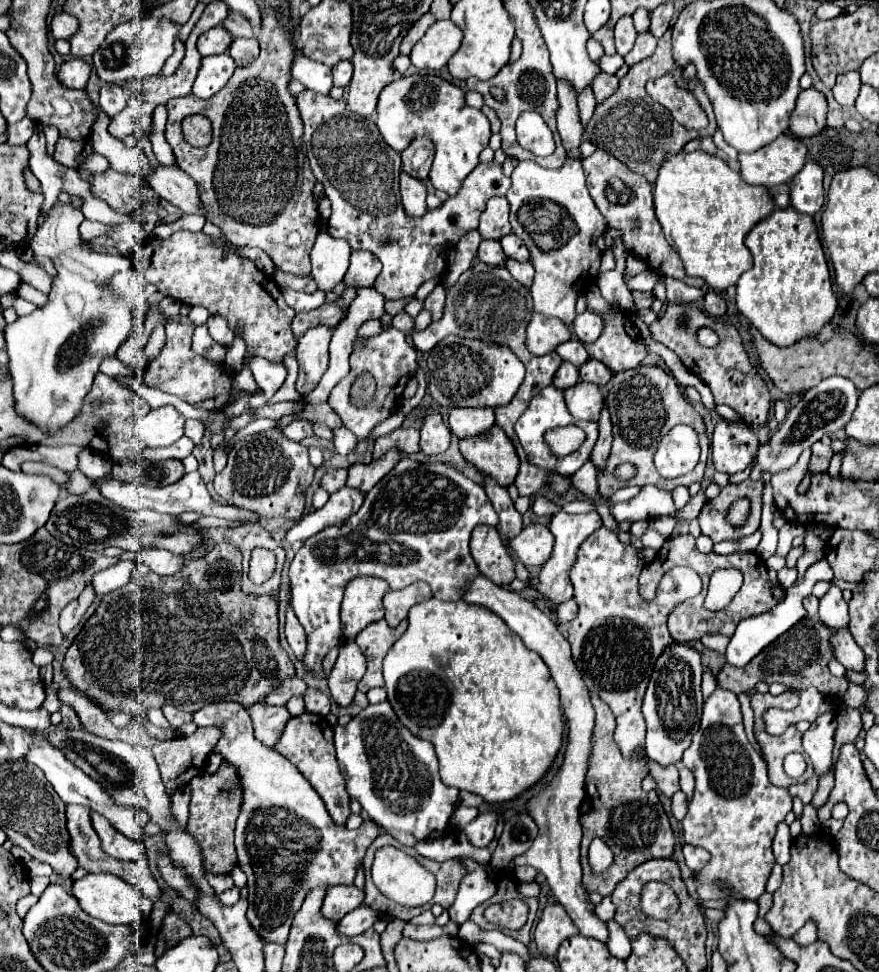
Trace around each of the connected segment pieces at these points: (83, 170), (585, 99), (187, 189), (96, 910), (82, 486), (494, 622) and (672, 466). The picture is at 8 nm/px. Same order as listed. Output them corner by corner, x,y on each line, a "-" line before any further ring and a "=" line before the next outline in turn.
92,153
92,155
82,163
82,167
78,167
78,173
80,173
84,179
88,179
92,173
102,173
102,171
106,171
108,167
110,167
110,163
108,163
106,157
102,157
102,155
98,155
98,153
=
588,87
588,89
580,91
580,95
578,95
578,109
580,109
580,119
582,119
584,125
586,125
586,121
592,117
594,107
596,107
596,101
594,101
592,89
=
176,165
152,167
152,173
148,175
148,183
162,199
176,205
184,213
200,211
200,201
196,201
194,181
=
94,873
94,875
86,875
78,881
74,881
72,895
78,899
80,907
88,915
102,919
104,923
112,923
112,925
126,925
126,923
132,925
136,921
146,921
152,911
152,905
154,905
136,887
128,885
126,881
122,881
120,877
116,877
112,873
=
76,469
76,471
72,471
72,473
68,473
68,477
70,477
70,481
68,481
68,485
66,485
66,491
68,493
86,493
92,485
90,485
90,481
=
428,599
408,613
406,633
384,659
388,701
398,719
420,739
434,745
440,777
446,785
480,795
488,805
502,805
532,789
552,767
562,739
564,717
558,689
542,657
530,651
504,621
486,607
466,601
=
676,425
666,433
654,453
654,465
662,477
680,477
692,471
700,457
698,433
688,425

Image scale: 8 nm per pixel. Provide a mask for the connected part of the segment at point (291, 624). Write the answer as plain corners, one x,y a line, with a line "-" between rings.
290,605
286,611
286,639
288,639
294,655
302,661
306,655
306,635
304,635
304,627
298,623

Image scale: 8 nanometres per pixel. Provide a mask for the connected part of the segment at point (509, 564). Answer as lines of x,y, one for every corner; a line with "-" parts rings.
478,525
472,533
470,551
480,573
490,581
494,581
496,585
510,585
512,579
516,577
514,561
508,549
504,547
498,529

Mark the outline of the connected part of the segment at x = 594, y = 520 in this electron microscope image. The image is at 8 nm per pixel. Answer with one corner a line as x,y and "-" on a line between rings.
564,511
556,513
556,515
552,517
552,521
550,521
550,531
552,531
552,535
554,535
554,539
556,539
554,549
552,549
552,555
550,555
550,559
542,565
540,573
530,579
530,587
536,589
542,597
550,599
554,605
560,605
560,603
572,599
572,583
570,583
568,575
570,575
570,569
572,569
572,565
574,565
574,561
576,561
576,551
578,551
578,547
582,545
582,541
584,541
590,533
594,533
596,529
600,529
600,527
602,527
602,519
600,519
600,515
594,513
594,511
592,511
592,513
582,513
582,515
570,515
570,513
564,513

